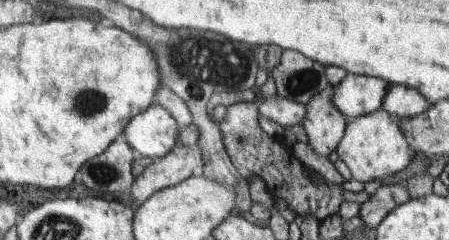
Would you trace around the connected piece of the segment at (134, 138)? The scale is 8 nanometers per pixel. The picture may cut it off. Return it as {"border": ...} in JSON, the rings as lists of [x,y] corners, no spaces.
{"border":[[[157,102],[126,123],[122,136],[139,156],[164,157],[178,145],[177,119]]]}

